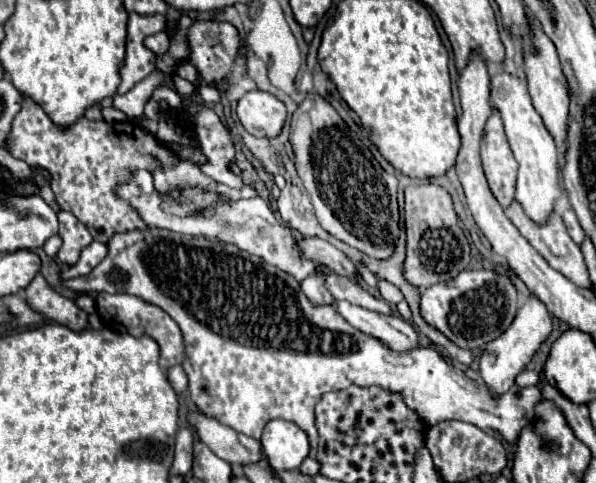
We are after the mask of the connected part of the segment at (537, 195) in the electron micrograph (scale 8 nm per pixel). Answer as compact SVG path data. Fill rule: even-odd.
M499 72L491 78L491 102L499 110L505 134L509 140L509 146L513 150L515 160L519 162L519 176L517 176L517 194L515 200L521 202L527 216L535 220L537 224L543 224L547 216L553 212L557 198L561 196L559 186L559 168L557 168L557 148L543 126L541 116L535 112L529 92L527 92L527 80L513 76L509 72Z

